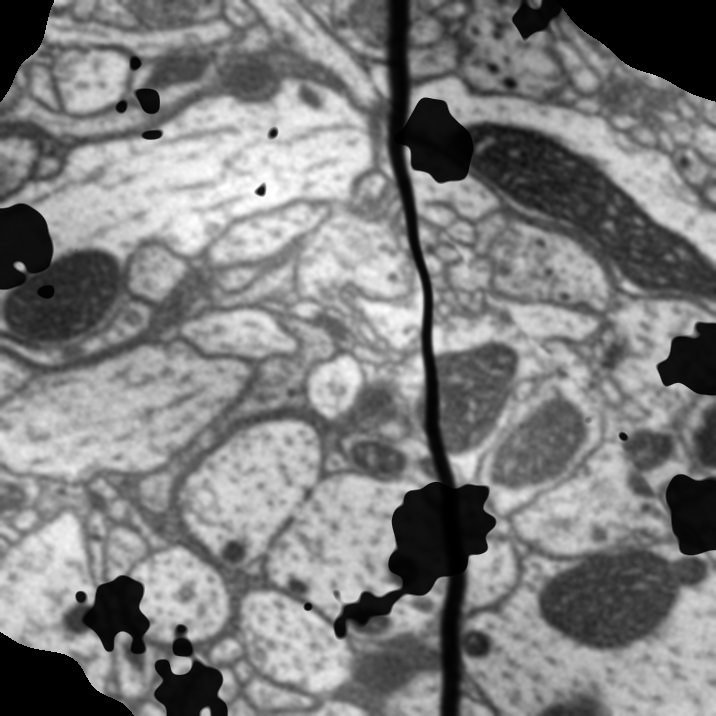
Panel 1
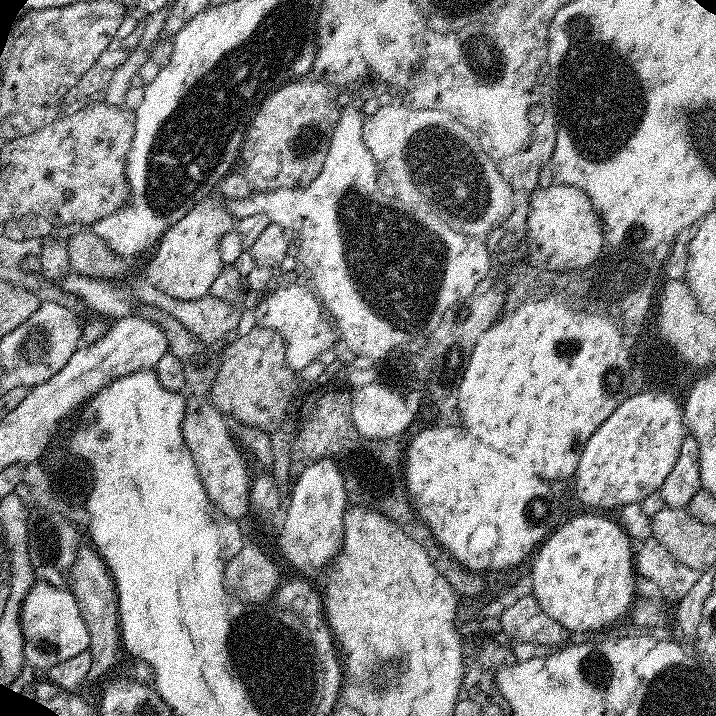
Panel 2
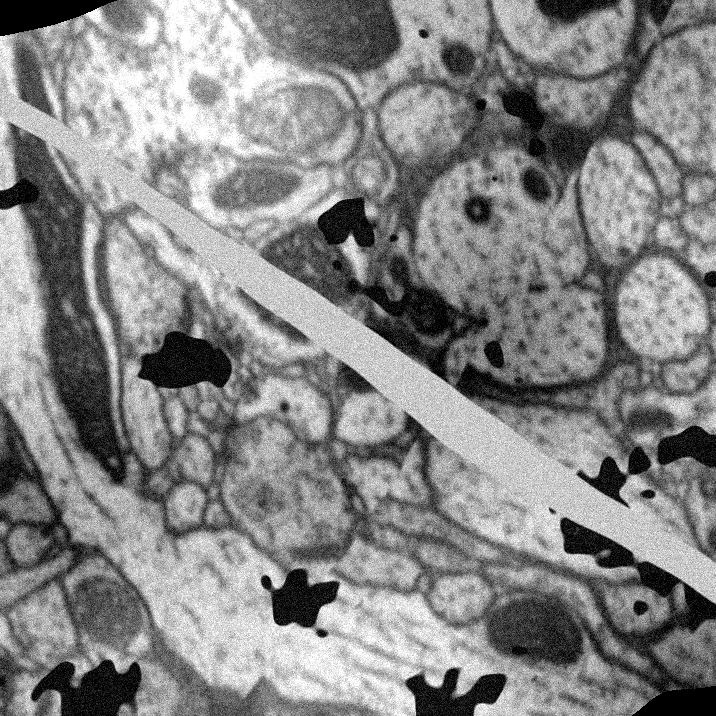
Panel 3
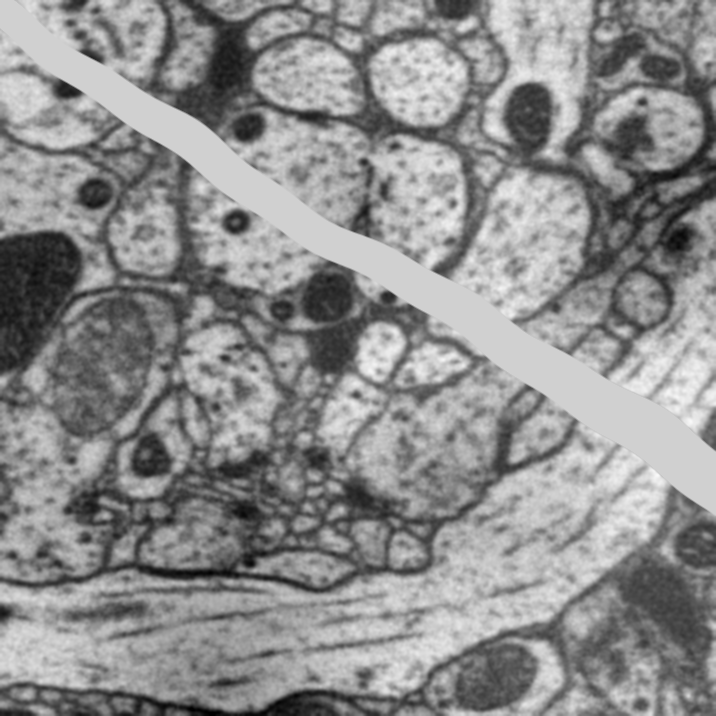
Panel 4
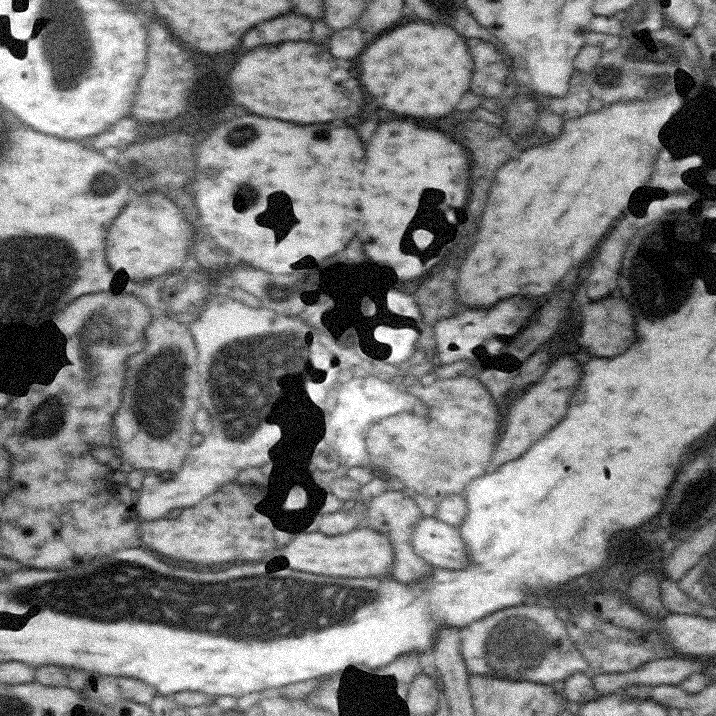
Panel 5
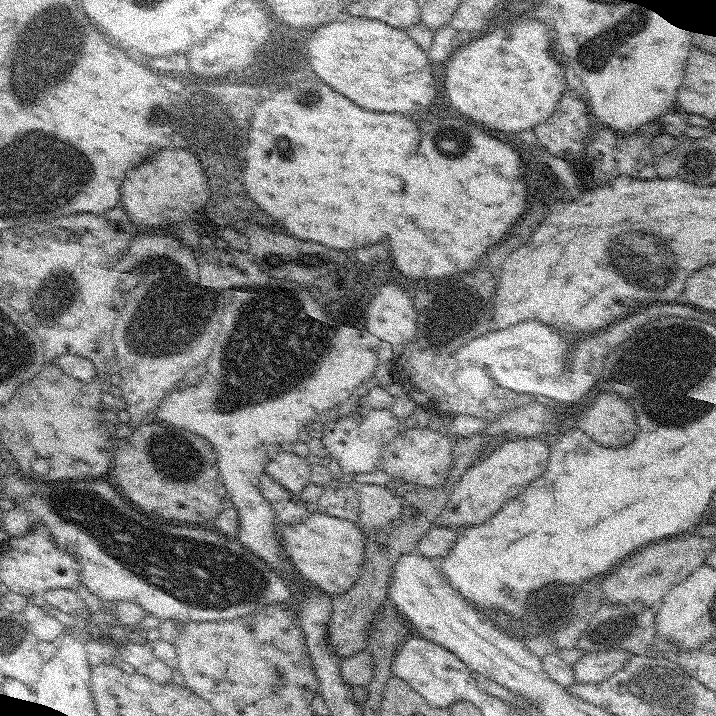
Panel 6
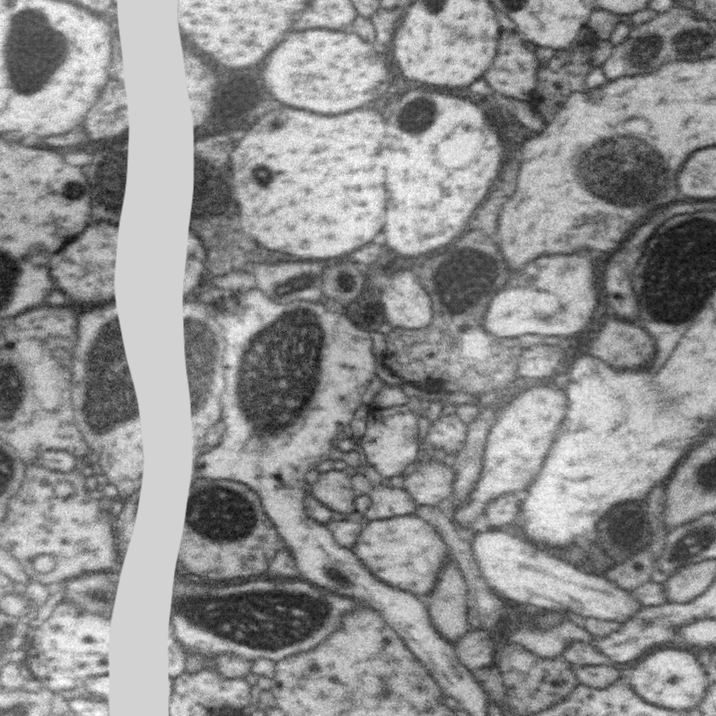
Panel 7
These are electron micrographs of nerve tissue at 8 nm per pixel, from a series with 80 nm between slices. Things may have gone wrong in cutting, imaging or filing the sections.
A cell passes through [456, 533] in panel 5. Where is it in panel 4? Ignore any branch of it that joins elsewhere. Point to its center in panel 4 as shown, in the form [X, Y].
[407, 553]

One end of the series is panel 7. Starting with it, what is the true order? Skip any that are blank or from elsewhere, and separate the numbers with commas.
7, 6, 2, 1, 5, 3, 4

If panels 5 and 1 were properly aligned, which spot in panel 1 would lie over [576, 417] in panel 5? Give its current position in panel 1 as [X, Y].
[223, 211]

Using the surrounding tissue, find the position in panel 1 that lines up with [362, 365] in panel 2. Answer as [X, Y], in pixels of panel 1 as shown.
[376, 373]

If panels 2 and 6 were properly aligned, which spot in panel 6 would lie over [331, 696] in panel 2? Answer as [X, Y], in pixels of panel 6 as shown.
[676, 308]

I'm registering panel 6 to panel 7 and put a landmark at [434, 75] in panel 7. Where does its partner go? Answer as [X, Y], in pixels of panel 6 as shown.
[484, 104]

